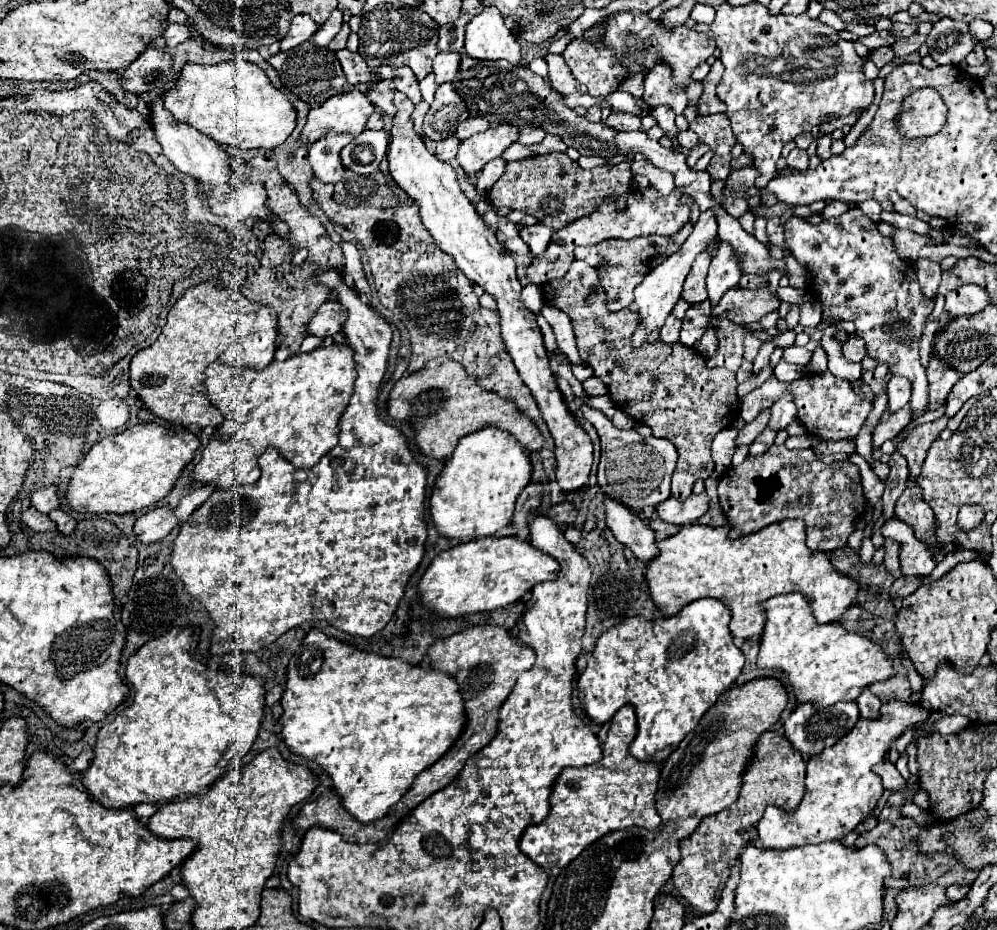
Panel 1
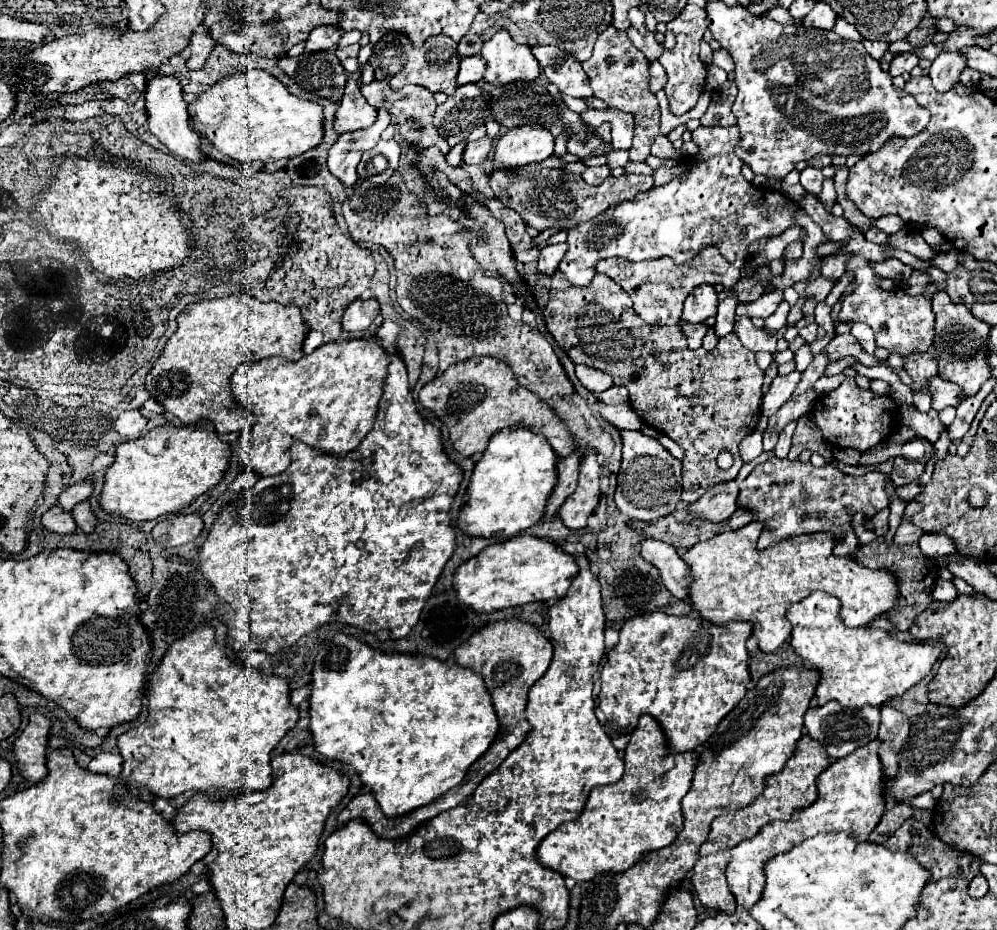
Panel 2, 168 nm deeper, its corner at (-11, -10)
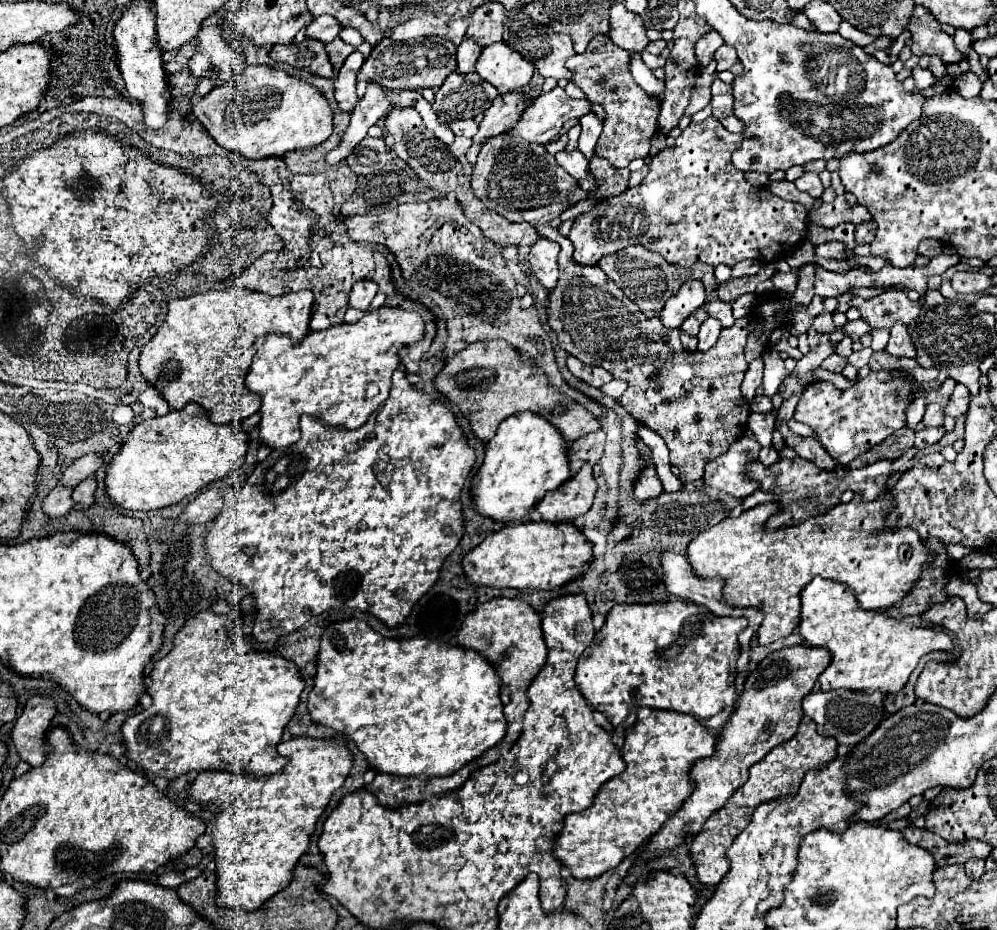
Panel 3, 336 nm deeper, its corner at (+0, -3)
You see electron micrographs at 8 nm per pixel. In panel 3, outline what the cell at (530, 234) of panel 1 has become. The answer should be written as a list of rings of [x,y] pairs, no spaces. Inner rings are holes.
[[[540,239],[532,245],[532,249],[528,253],[528,263],[530,263],[534,275],[538,277],[538,281],[546,289],[552,289],[558,279],[558,263],[556,263],[558,251],[560,251],[558,243],[554,243],[550,239]]]

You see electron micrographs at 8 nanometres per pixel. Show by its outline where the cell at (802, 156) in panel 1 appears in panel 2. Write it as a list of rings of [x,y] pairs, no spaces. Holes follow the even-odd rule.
[[[807,166],[807,168],[801,172],[801,186],[803,186],[809,194],[813,194],[813,196],[819,196],[819,194],[821,194],[823,180],[825,180],[825,176],[823,176],[823,172],[821,172],[819,168]]]

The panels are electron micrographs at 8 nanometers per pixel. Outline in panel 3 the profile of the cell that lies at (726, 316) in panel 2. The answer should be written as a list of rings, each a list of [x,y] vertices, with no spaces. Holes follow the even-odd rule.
[[[708,317],[702,327],[700,327],[700,333],[698,333],[698,351],[706,351],[710,349],[718,337],[720,337],[720,331],[722,331],[722,325],[718,323],[716,317]]]

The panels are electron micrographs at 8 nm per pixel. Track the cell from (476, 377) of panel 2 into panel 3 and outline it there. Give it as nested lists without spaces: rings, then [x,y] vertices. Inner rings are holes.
[[[488,341],[488,343],[472,343],[468,345],[464,351],[460,351],[458,355],[446,359],[444,369],[434,377],[434,387],[456,407],[460,407],[460,413],[468,419],[472,433],[476,439],[480,441],[490,441],[490,437],[494,437],[498,423],[504,421],[510,415],[522,413],[522,411],[532,411],[538,413],[540,417],[544,417],[546,421],[550,421],[560,435],[564,437],[564,441],[574,441],[586,433],[592,433],[600,427],[598,419],[594,415],[590,415],[582,405],[578,405],[574,399],[568,399],[566,395],[554,391],[548,381],[546,375],[542,373],[542,369],[534,367],[528,361],[520,361],[524,357],[520,357],[518,353],[514,353],[514,349],[510,349],[504,341]]]

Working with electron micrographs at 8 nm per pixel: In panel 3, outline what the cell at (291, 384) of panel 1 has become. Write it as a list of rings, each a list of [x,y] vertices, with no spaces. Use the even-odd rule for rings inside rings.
[[[380,307],[368,315],[364,315],[358,323],[352,325],[336,325],[324,331],[308,333],[302,341],[294,343],[284,335],[268,335],[266,343],[256,351],[250,371],[246,375],[246,387],[260,395],[260,443],[270,449],[286,449],[300,437],[298,421],[306,413],[310,417],[320,419],[328,427],[342,427],[346,431],[358,429],[366,423],[370,413],[378,409],[378,405],[388,397],[392,385],[392,373],[398,367],[398,349],[420,341],[424,335],[424,321],[416,311],[404,311],[394,307]],[[374,383],[378,387],[378,395],[366,395],[368,385]]]

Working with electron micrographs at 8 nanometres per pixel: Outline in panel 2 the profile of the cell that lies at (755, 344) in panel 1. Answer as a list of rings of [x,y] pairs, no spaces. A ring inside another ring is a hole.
[[[737,316],[735,318],[735,328],[733,332],[737,334],[737,338],[741,340],[741,344],[751,350],[751,352],[761,352],[761,350],[767,350],[767,352],[775,352],[776,344],[779,338],[781,338],[786,329],[782,329],[778,334],[775,334],[773,338],[767,336],[761,328],[753,326],[753,322],[745,316]]]

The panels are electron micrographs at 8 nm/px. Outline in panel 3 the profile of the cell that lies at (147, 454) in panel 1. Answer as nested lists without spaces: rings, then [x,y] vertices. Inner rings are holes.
[[[188,403],[180,411],[170,411],[164,417],[154,417],[138,423],[128,439],[122,443],[120,451],[112,457],[106,467],[106,495],[110,501],[128,511],[152,511],[162,509],[174,503],[180,503],[184,497],[196,493],[204,485],[222,479],[230,471],[238,469],[246,457],[246,433],[234,425],[214,425],[208,421],[208,413],[198,403]]]

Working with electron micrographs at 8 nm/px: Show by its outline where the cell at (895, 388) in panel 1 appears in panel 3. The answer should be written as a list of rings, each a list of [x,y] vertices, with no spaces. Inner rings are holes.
[[[898,323],[890,329],[890,341],[886,345],[886,351],[894,357],[912,357],[912,359],[916,359],[916,349],[914,349],[914,343],[908,335],[906,325]]]

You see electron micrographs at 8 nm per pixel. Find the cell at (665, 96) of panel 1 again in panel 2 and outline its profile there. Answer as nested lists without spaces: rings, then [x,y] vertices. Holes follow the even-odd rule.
[[[687,4],[685,10],[667,24],[667,28],[677,36],[677,44],[673,50],[665,50],[665,54],[659,58],[659,62],[663,64],[663,68],[667,70],[667,76],[669,76],[665,92],[667,92],[667,98],[671,104],[671,112],[675,116],[681,116],[697,104],[697,98],[703,92],[703,82],[707,78],[707,64],[703,64],[699,58],[699,44],[707,30],[707,14],[703,8],[699,8],[695,4]]]

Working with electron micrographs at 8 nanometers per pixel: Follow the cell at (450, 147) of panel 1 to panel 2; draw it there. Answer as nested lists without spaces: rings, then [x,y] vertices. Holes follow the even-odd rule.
[[[485,136],[477,142],[467,142],[467,148],[463,152],[463,164],[483,164],[493,148],[493,138]]]

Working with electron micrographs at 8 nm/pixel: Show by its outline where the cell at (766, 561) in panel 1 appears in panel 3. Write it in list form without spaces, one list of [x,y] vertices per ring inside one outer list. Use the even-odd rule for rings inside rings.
[[[890,493],[878,501],[864,503],[858,495],[850,505],[836,505],[828,513],[810,517],[808,521],[764,533],[766,519],[778,511],[778,503],[770,501],[742,511],[736,519],[726,517],[714,527],[696,535],[688,545],[688,563],[696,577],[722,577],[722,601],[734,607],[756,607],[764,613],[758,629],[758,643],[768,645],[780,637],[788,637],[798,625],[798,593],[814,575],[848,585],[860,609],[888,609],[898,603],[920,577],[928,551],[918,533],[890,531],[884,527],[884,515],[892,507]]]

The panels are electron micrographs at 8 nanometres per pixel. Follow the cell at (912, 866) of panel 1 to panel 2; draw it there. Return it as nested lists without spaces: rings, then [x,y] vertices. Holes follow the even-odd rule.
[[[917,820],[903,822],[903,826],[887,840],[885,846],[889,850],[903,850],[903,852],[913,854],[927,870],[931,870],[931,874],[933,874],[931,880],[941,880],[941,878],[947,878],[947,876],[963,876],[967,880],[973,880],[973,876],[979,874],[979,866],[981,866],[979,858],[971,858],[969,854],[961,856],[961,854],[953,852],[949,846],[945,848],[945,844],[933,832],[929,832],[923,822],[917,822]]]

